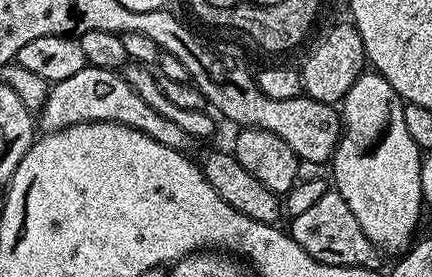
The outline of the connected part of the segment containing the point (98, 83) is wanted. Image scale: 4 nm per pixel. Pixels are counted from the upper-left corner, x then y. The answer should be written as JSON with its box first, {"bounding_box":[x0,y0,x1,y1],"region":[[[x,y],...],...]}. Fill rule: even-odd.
{"bounding_box":[39,65,195,153],"region":[[[87,65],[74,76],[50,86],[43,108],[39,111],[39,123],[50,132],[73,124],[93,122],[125,124],[139,129],[139,133],[147,133],[147,137],[159,141],[159,145],[167,145],[167,149],[182,153],[188,152],[188,147],[195,143],[191,136],[179,129],[179,125],[175,125],[175,121],[167,121],[163,113],[155,113],[155,109],[151,109],[151,105],[147,105],[147,101],[131,89],[122,74],[113,69]]]}

